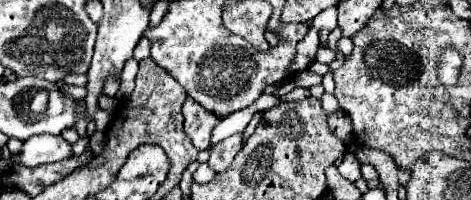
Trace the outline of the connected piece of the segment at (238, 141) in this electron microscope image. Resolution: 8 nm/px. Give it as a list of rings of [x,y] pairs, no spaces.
[[[238,132],[238,134],[234,134],[234,136],[226,138],[222,144],[216,144],[216,146],[210,150],[210,160],[208,160],[208,164],[210,164],[210,168],[212,168],[214,172],[222,172],[222,170],[226,170],[226,168],[232,164],[234,156],[240,152],[240,148],[242,148],[242,144],[244,144],[242,138],[244,138],[244,134]]]

